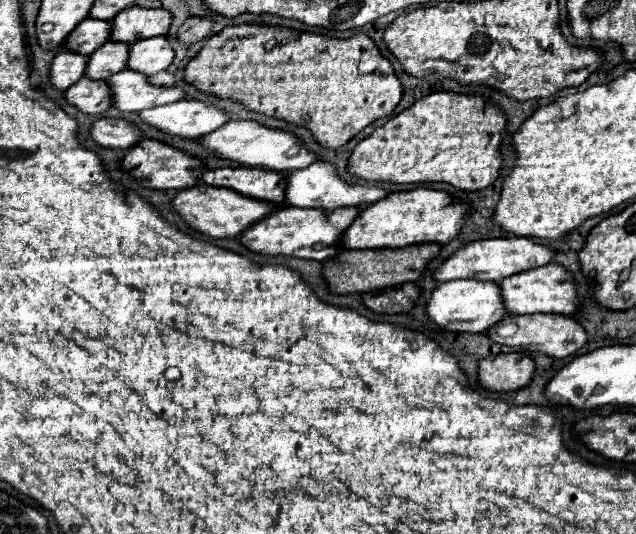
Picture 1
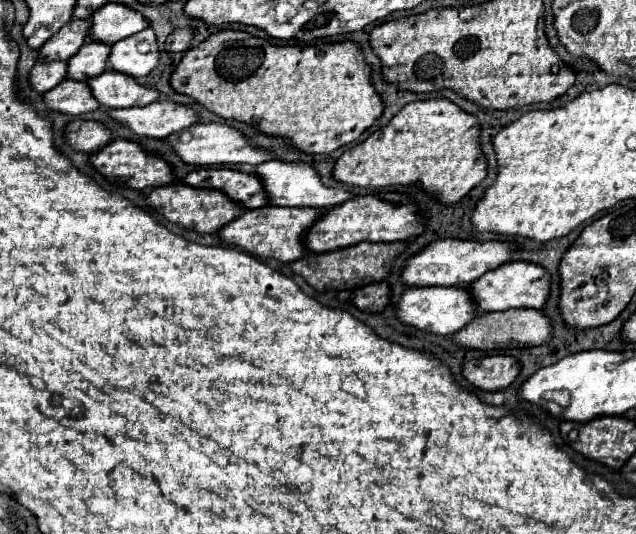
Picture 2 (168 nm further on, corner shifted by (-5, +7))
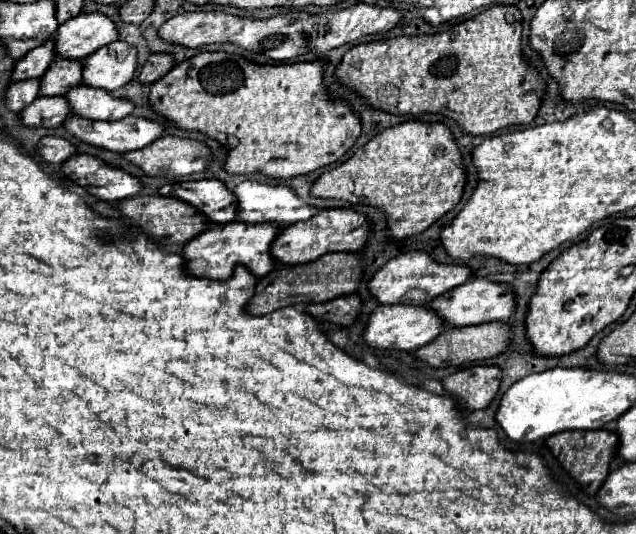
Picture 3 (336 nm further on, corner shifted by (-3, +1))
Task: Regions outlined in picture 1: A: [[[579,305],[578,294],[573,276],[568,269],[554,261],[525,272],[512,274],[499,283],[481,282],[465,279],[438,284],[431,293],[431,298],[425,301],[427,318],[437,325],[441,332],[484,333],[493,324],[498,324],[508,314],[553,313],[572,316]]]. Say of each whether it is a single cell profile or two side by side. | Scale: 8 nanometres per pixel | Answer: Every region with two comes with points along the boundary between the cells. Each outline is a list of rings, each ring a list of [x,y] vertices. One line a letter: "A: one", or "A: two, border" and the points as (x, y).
A: two, border (498, 283), (502, 303), (507, 312)

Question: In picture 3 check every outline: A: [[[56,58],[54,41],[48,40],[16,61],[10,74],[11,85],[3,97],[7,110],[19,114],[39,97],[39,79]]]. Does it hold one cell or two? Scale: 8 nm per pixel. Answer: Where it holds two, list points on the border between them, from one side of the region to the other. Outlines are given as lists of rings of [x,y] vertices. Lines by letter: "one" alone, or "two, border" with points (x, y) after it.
A: two, border (38, 80), (36, 78), (27, 78), (11, 82)

